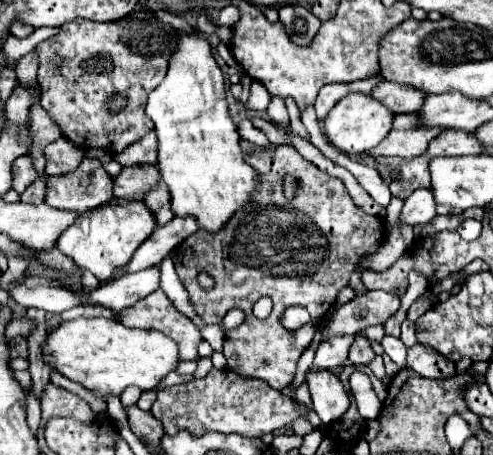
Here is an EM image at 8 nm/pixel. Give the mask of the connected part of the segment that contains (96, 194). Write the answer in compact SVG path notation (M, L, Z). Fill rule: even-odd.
M83 156L83 162L73 172L61 176L47 176L45 202L59 210L79 210L79 214L83 214L89 208L97 208L109 202L114 197L113 184L113 178L104 170L100 160Z

